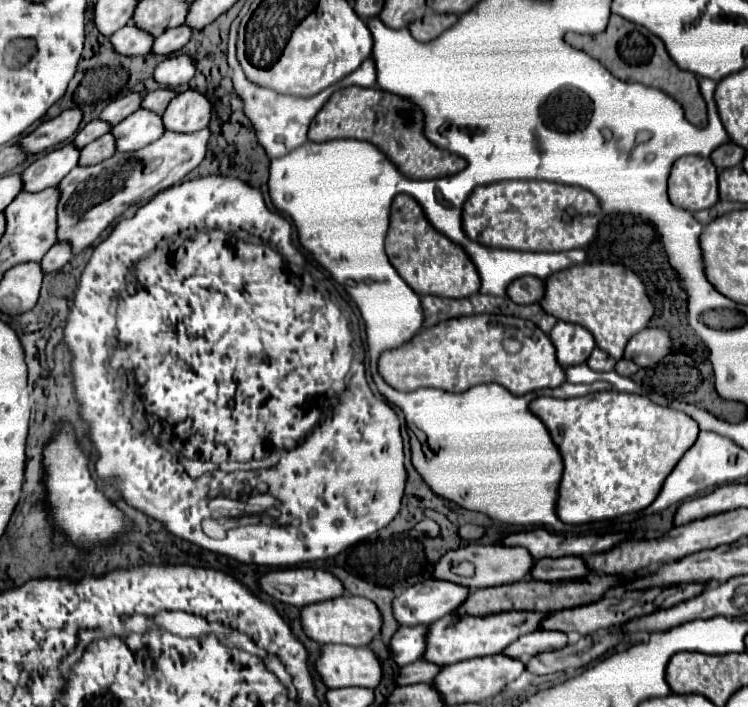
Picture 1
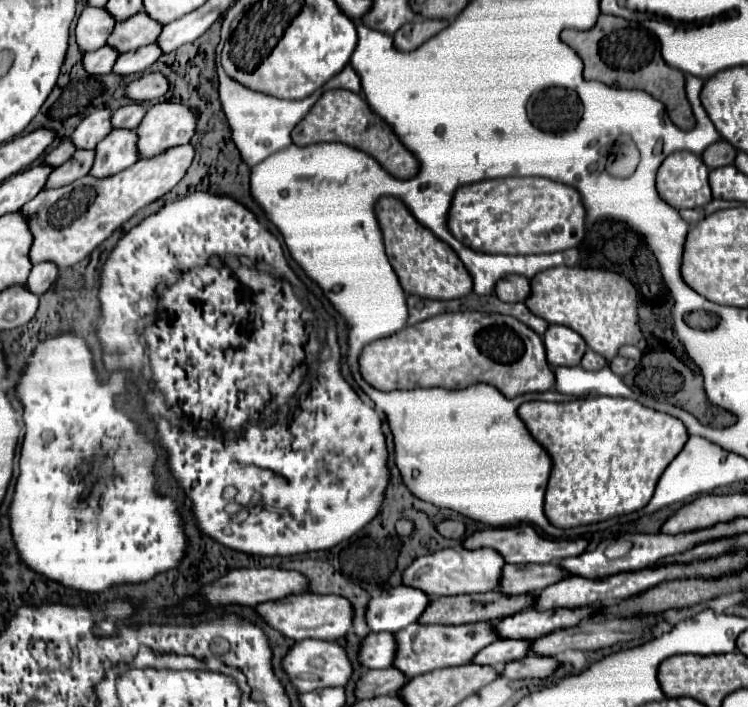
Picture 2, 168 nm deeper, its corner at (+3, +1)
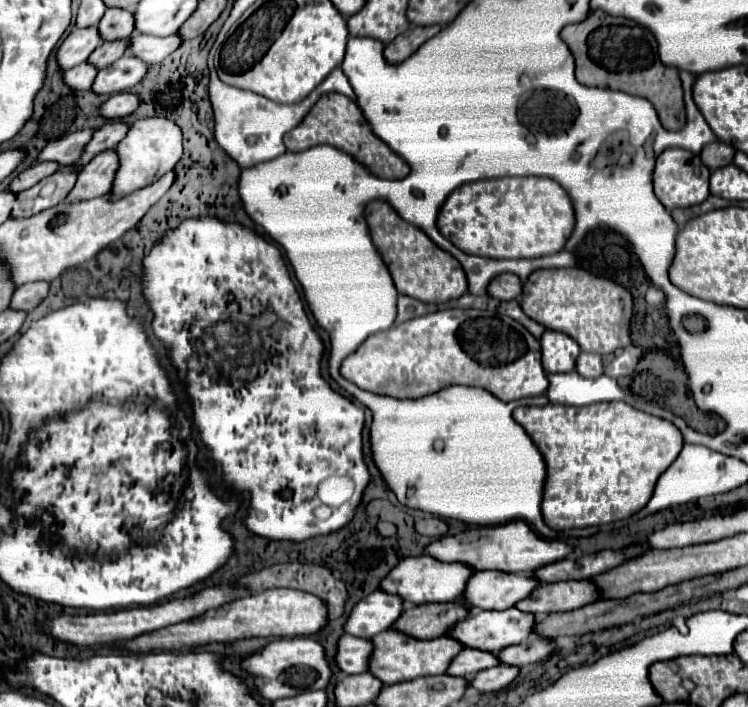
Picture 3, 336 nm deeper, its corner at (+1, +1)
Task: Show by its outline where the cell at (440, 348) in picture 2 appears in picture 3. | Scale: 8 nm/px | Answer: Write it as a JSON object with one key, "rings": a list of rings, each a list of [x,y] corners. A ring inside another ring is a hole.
{"rings":[[[446,309],[424,317],[404,321],[388,331],[370,335],[348,359],[342,363],[342,375],[356,383],[360,389],[378,395],[390,395],[398,399],[418,399],[450,385],[474,385],[490,391],[502,401],[514,401],[522,397],[542,395],[548,389],[548,377],[542,367],[540,341],[532,333],[510,317],[502,317],[492,311],[462,311]]]}

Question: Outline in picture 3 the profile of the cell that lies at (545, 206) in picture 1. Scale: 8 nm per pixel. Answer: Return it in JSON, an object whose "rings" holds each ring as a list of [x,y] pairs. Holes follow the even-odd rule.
{"rings":[[[548,177],[484,179],[450,193],[438,215],[438,229],[458,249],[480,257],[534,259],[564,249],[574,231],[574,207],[564,187]]]}

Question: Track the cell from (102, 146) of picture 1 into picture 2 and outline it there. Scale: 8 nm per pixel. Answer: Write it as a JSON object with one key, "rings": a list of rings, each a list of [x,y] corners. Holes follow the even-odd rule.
{"rings":[[[82,149],[76,151],[64,165],[56,167],[48,175],[48,181],[42,189],[58,189],[68,183],[74,183],[76,179],[88,175],[92,163],[94,163],[94,151],[82,151]]]}

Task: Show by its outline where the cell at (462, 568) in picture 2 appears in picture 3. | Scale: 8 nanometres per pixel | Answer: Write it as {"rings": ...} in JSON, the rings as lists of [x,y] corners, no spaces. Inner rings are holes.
{"rings":[[[420,555],[420,557],[406,557],[402,559],[380,583],[380,587],[388,593],[400,595],[408,603],[444,603],[452,599],[460,599],[464,595],[464,587],[468,579],[472,577],[474,569],[466,563],[444,563],[438,561],[430,555]]]}

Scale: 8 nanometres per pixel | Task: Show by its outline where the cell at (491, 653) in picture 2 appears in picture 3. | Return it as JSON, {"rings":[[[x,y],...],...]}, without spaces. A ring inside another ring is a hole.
{"rings":[[[466,647],[464,651],[460,651],[460,655],[456,655],[456,659],[452,661],[452,667],[446,673],[448,675],[476,675],[478,671],[496,667],[498,663],[500,659],[496,657],[496,653]]]}

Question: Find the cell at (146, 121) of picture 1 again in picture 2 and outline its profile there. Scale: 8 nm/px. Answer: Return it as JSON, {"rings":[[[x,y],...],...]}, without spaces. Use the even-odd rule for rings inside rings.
{"rings":[[[114,129],[98,143],[94,149],[94,165],[90,169],[90,175],[104,179],[110,175],[116,175],[118,171],[130,167],[138,161],[136,153],[136,133],[128,129]]]}

